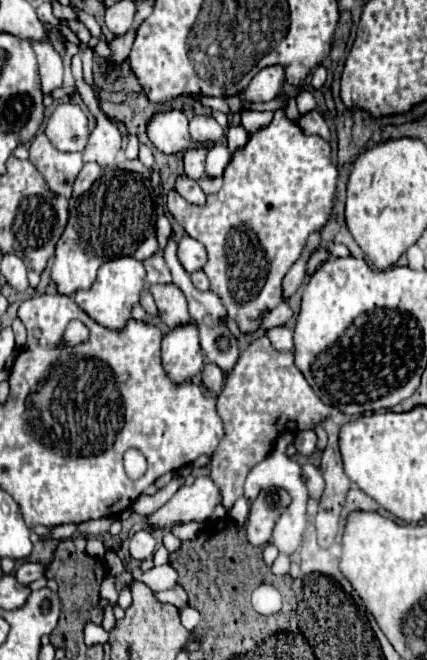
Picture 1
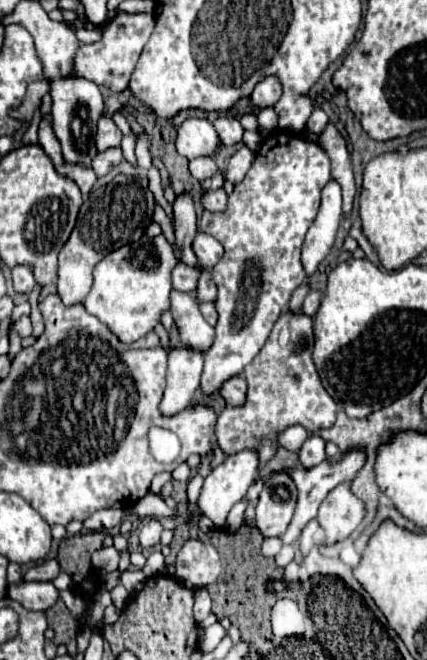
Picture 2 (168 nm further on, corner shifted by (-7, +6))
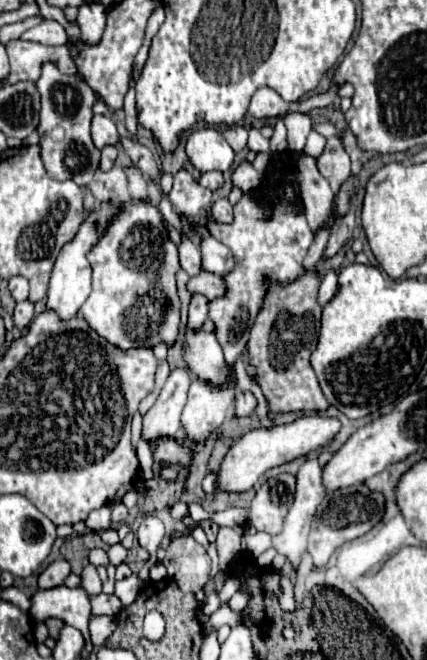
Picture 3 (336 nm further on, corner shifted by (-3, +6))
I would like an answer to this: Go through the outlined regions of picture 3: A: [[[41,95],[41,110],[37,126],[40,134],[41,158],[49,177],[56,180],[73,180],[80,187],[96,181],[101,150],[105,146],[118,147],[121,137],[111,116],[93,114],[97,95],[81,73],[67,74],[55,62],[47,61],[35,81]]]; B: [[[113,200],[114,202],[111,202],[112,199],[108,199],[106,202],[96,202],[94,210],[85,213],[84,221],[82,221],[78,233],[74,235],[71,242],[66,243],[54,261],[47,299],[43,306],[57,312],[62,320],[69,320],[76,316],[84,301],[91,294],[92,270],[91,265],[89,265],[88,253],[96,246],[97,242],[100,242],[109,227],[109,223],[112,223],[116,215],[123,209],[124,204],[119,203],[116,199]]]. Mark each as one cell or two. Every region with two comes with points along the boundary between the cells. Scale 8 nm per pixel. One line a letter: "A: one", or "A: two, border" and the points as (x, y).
A: two, border (93, 114), (90, 122), (90, 137), (100, 150)
B: one

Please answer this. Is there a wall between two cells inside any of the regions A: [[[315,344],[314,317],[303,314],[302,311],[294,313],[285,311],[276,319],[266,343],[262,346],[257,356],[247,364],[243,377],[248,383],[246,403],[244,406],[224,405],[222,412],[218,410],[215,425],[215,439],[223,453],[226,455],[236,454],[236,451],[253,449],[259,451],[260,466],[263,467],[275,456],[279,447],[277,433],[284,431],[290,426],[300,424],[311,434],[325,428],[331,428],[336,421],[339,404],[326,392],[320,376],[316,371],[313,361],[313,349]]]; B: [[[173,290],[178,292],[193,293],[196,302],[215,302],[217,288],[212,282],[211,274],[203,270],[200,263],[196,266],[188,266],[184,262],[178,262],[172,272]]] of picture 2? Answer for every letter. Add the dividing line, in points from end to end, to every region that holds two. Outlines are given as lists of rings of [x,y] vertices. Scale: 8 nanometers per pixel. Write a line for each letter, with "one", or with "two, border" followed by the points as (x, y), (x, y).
A: one
B: two, border (203, 270), (198, 282), (194, 293)

